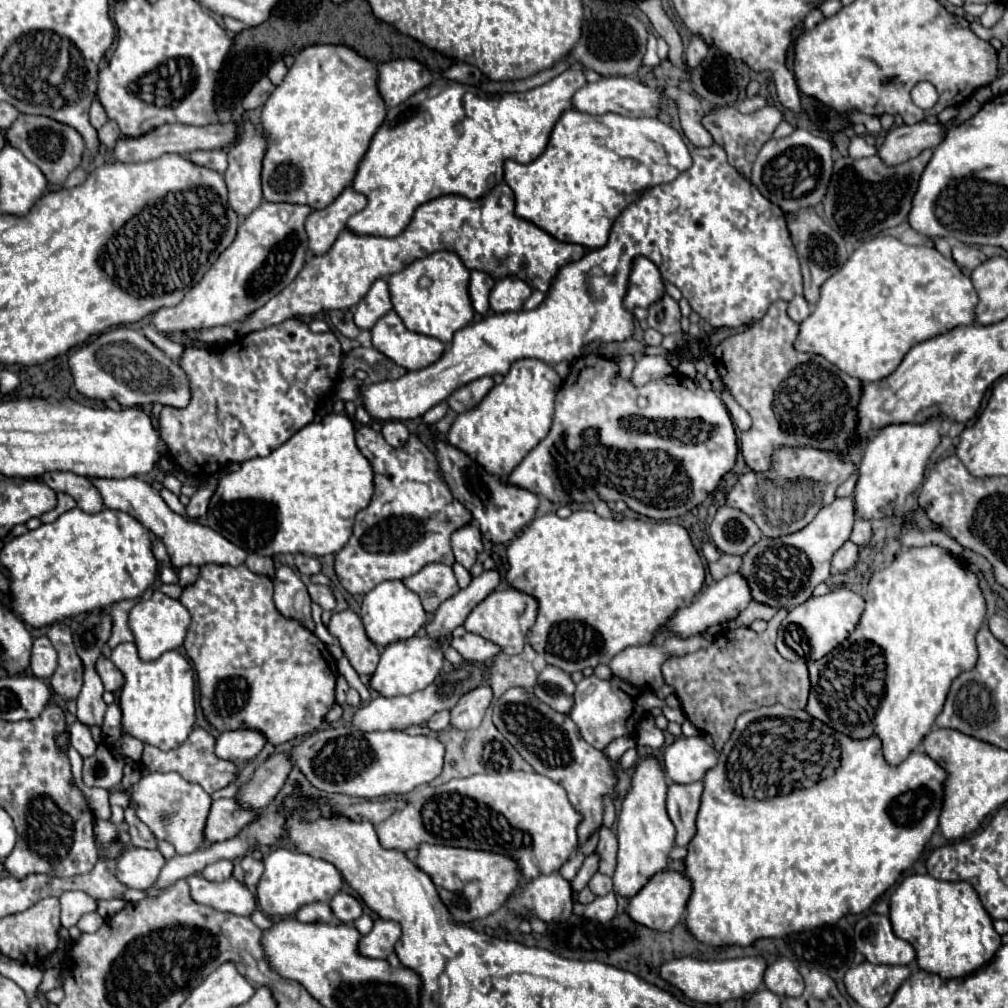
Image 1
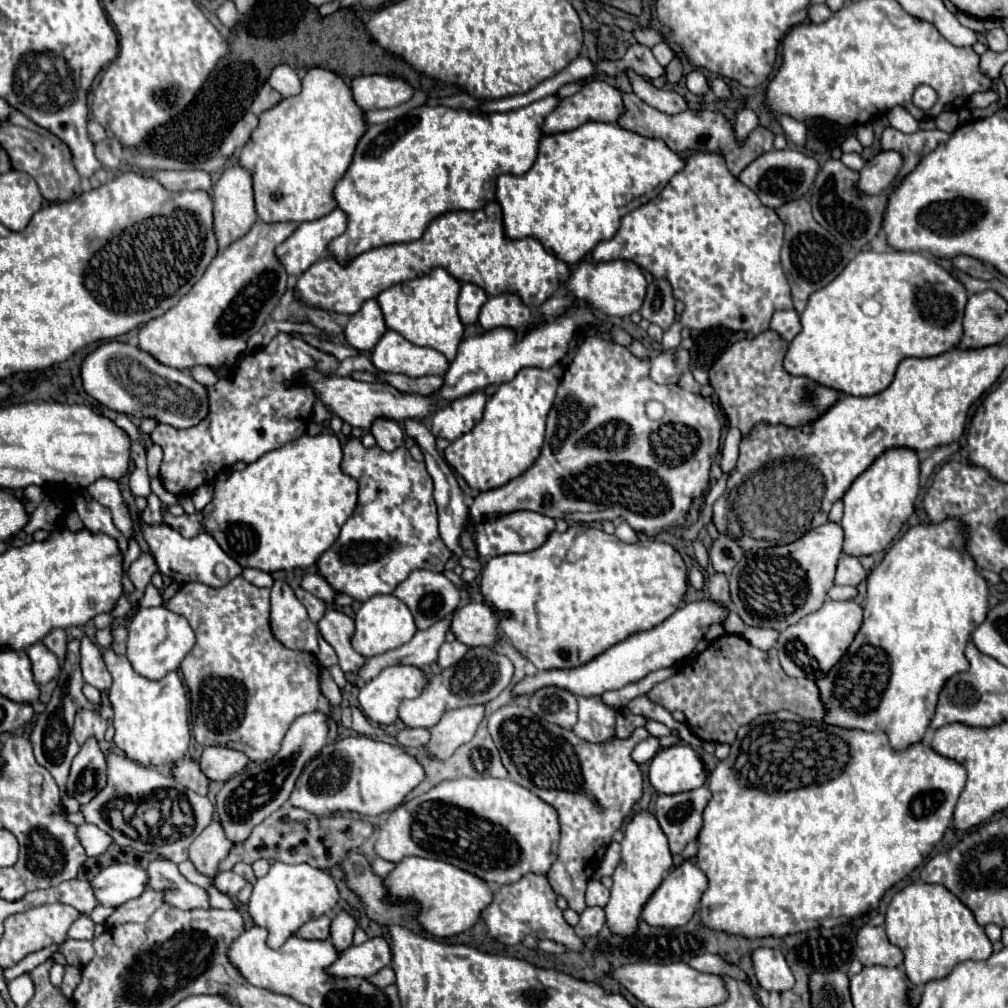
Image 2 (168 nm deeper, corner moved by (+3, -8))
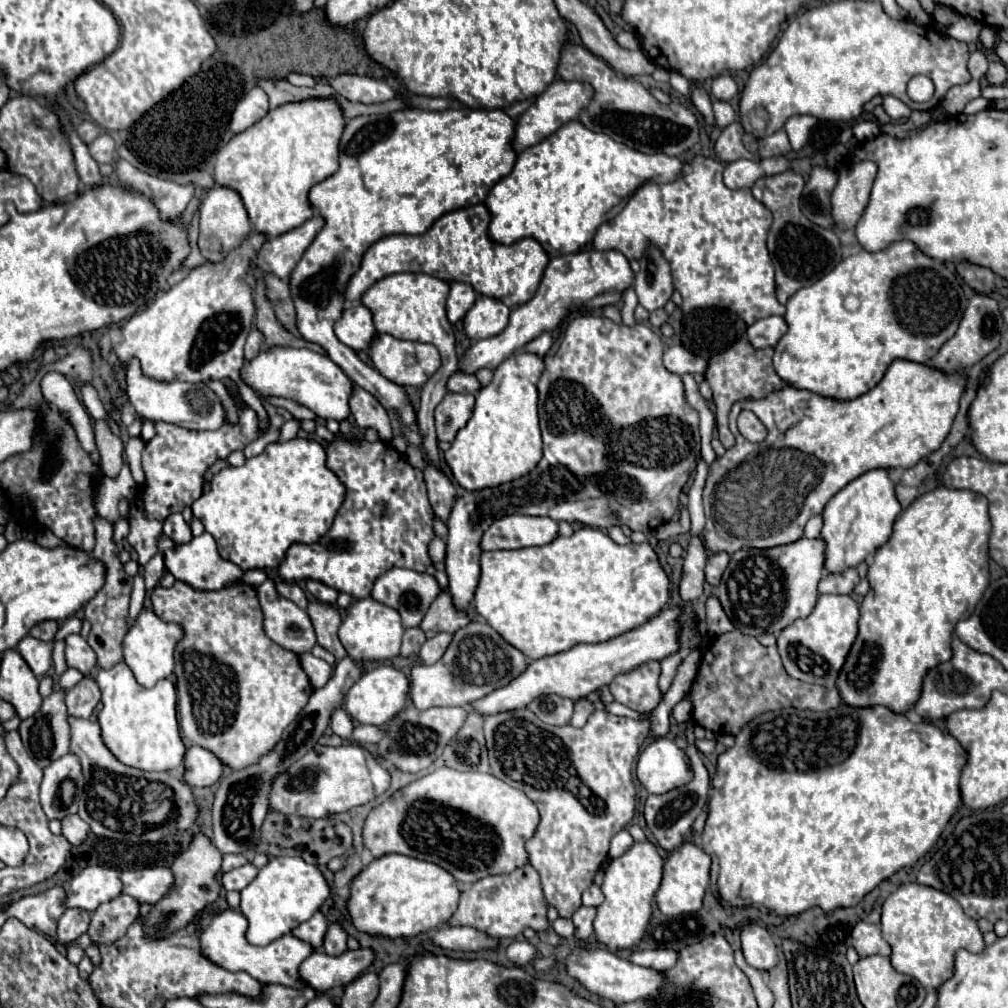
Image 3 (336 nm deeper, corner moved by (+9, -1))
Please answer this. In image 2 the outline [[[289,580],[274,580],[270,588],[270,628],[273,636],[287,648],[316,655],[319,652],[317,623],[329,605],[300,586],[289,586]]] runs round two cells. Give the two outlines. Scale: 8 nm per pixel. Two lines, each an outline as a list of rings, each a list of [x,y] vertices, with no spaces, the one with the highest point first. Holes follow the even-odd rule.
[[[274,580],[270,588],[270,628],[273,636],[287,648],[316,655],[319,652],[318,626],[311,622],[302,602],[295,596],[289,580]]]
[[[300,586],[295,587],[294,592],[298,600],[300,600],[303,606],[305,606],[311,622],[319,623],[319,621],[321,621],[321,618],[325,616],[325,613],[328,611],[330,606],[325,603],[325,601],[311,594],[311,592],[303,590],[303,588]]]

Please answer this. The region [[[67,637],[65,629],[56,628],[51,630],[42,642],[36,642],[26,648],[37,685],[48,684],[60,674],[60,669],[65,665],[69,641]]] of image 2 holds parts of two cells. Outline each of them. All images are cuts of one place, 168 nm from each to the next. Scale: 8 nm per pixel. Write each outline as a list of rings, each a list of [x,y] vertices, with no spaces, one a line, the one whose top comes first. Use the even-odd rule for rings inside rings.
[[[56,628],[56,630],[51,630],[42,641],[47,646],[47,649],[51,650],[51,653],[55,654],[55,657],[58,658],[61,668],[65,665],[69,641],[67,637],[65,629]]]
[[[36,642],[26,648],[26,654],[29,657],[32,674],[37,685],[48,684],[60,674],[61,667],[58,658],[42,642]]]

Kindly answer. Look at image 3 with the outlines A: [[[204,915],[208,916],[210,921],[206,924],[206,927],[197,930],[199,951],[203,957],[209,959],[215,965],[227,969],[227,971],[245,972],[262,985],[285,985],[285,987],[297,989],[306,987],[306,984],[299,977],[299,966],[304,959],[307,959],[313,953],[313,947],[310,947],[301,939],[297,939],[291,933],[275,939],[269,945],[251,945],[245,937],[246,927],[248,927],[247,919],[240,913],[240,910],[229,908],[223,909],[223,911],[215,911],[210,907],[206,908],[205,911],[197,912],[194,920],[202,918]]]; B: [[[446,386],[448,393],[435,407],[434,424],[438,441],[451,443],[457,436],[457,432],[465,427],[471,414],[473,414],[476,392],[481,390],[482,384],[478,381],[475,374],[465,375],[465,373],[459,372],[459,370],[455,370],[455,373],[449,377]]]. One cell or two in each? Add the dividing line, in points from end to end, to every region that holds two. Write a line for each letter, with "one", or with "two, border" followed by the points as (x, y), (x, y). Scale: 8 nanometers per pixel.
A: one
B: two, border (448, 392), (471, 392), (475, 394)

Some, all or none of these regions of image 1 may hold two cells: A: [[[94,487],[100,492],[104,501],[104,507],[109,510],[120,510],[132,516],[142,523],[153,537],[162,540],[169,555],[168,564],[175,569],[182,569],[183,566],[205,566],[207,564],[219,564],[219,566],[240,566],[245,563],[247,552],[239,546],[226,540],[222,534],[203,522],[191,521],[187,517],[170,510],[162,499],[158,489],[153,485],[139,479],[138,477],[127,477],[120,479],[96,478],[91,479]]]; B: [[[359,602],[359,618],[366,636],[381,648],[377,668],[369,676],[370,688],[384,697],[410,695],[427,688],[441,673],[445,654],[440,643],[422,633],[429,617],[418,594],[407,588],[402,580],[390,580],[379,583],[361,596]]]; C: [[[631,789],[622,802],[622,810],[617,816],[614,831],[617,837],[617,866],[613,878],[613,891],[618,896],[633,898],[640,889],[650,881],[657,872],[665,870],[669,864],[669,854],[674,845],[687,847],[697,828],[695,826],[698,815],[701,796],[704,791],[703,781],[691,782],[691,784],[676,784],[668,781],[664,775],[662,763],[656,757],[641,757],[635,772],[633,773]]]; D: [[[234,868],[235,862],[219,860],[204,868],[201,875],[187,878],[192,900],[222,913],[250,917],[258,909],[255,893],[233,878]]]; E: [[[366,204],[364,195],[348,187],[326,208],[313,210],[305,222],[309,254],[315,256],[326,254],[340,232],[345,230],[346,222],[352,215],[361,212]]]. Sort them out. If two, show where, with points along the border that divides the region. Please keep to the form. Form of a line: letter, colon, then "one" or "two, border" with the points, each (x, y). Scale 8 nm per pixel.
A: one
B: two, border (422, 633), (393, 641), (381, 649)
C: two, border (668, 781), (666, 783), (665, 807), (667, 816), (675, 829), (675, 844)
D: two, border (200, 875), (214, 881), (224, 881), (230, 876), (232, 877)
E: one

